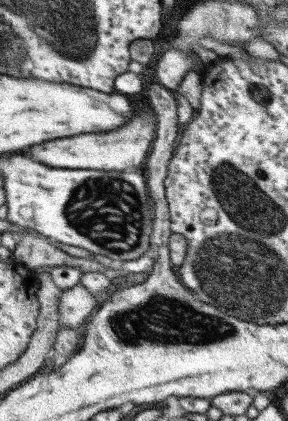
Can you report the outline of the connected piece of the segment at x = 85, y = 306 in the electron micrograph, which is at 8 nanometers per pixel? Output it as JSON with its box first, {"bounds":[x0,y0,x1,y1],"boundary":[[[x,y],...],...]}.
{"bounds":[58,283,98,329],"boundary":[[[81,283],[62,291],[58,320],[60,328],[78,329],[87,317],[91,317],[91,312],[97,309],[97,298],[98,295],[91,294]]]}

